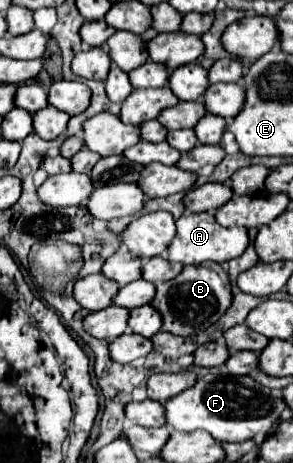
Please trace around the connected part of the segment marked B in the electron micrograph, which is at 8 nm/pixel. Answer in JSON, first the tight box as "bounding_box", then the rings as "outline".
{"bounding_box":[149,263,231,337],"outline":[[[201,263],[201,267],[183,267],[183,271],[165,283],[157,283],[153,303],[149,303],[161,313],[161,323],[167,333],[179,337],[195,337],[205,331],[211,323],[217,323],[219,317],[231,305],[231,283],[227,271],[219,263]]]}

